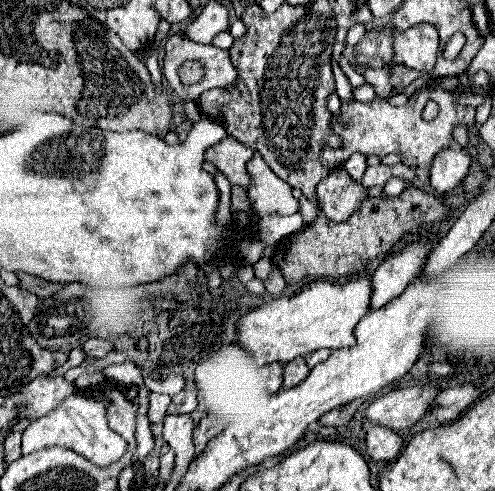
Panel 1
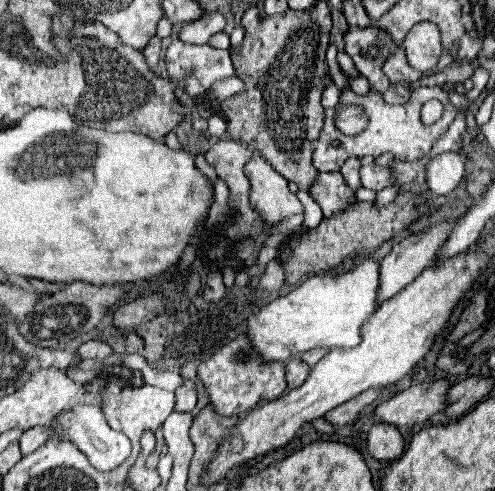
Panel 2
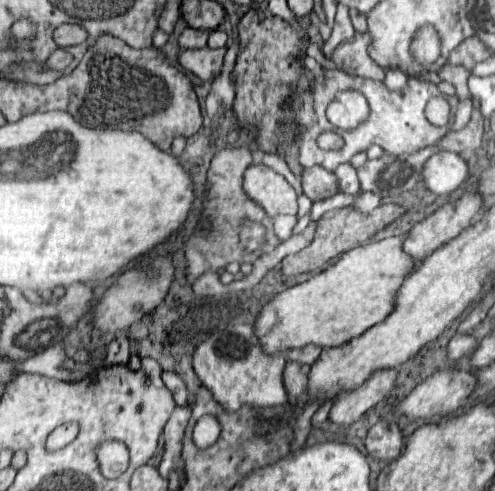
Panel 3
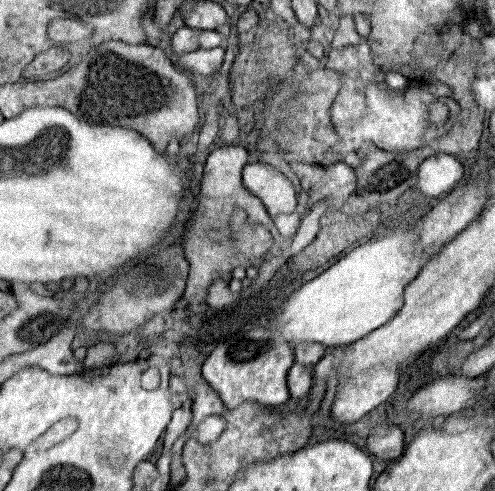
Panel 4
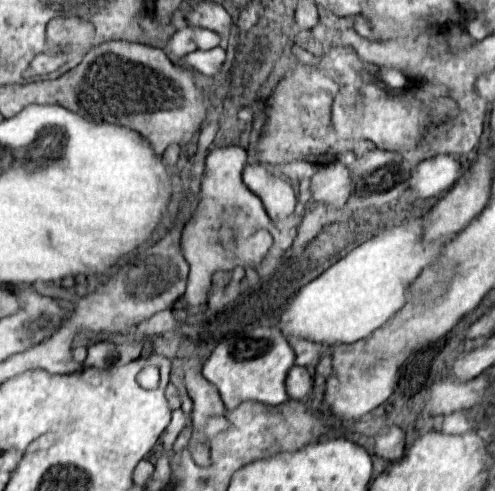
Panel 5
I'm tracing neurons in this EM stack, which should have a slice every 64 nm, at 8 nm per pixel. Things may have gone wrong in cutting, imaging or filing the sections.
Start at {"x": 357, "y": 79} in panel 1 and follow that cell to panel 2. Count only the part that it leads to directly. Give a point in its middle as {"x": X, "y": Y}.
{"x": 345, "y": 62}

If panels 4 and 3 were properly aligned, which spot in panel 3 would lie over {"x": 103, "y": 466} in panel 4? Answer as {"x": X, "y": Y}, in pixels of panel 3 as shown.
{"x": 104, "y": 471}

